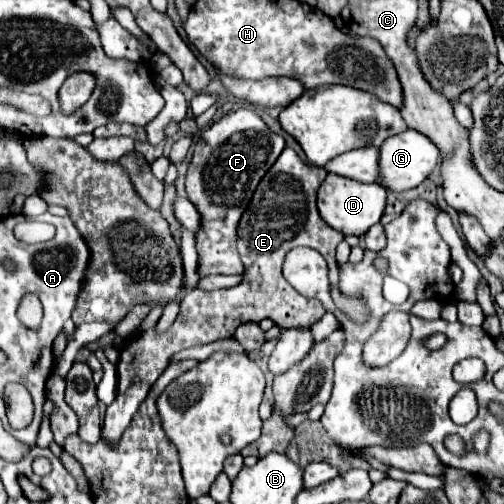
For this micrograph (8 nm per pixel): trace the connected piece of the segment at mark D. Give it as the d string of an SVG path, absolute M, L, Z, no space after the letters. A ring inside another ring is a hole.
M328 175L318 189L318 211L328 227L338 229L344 235L364 235L376 225L386 207L386 191L376 183L358 183L340 175Z

